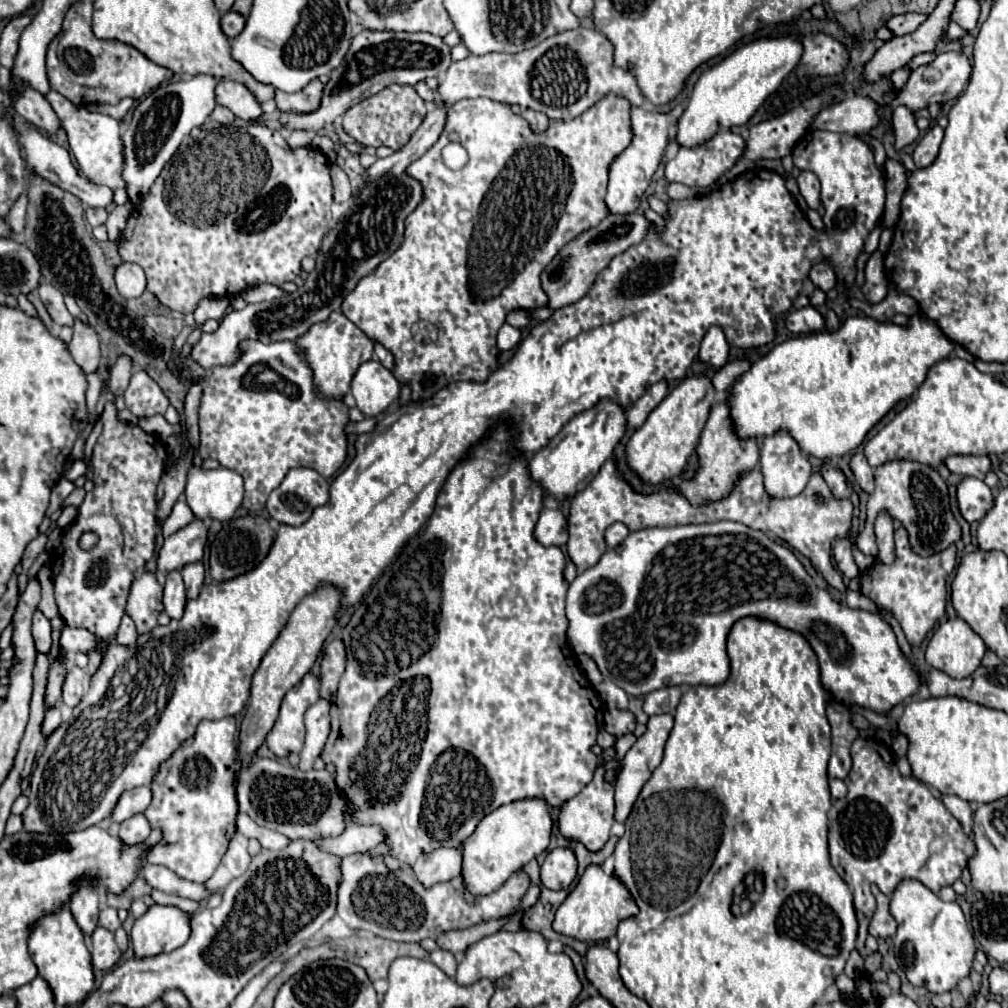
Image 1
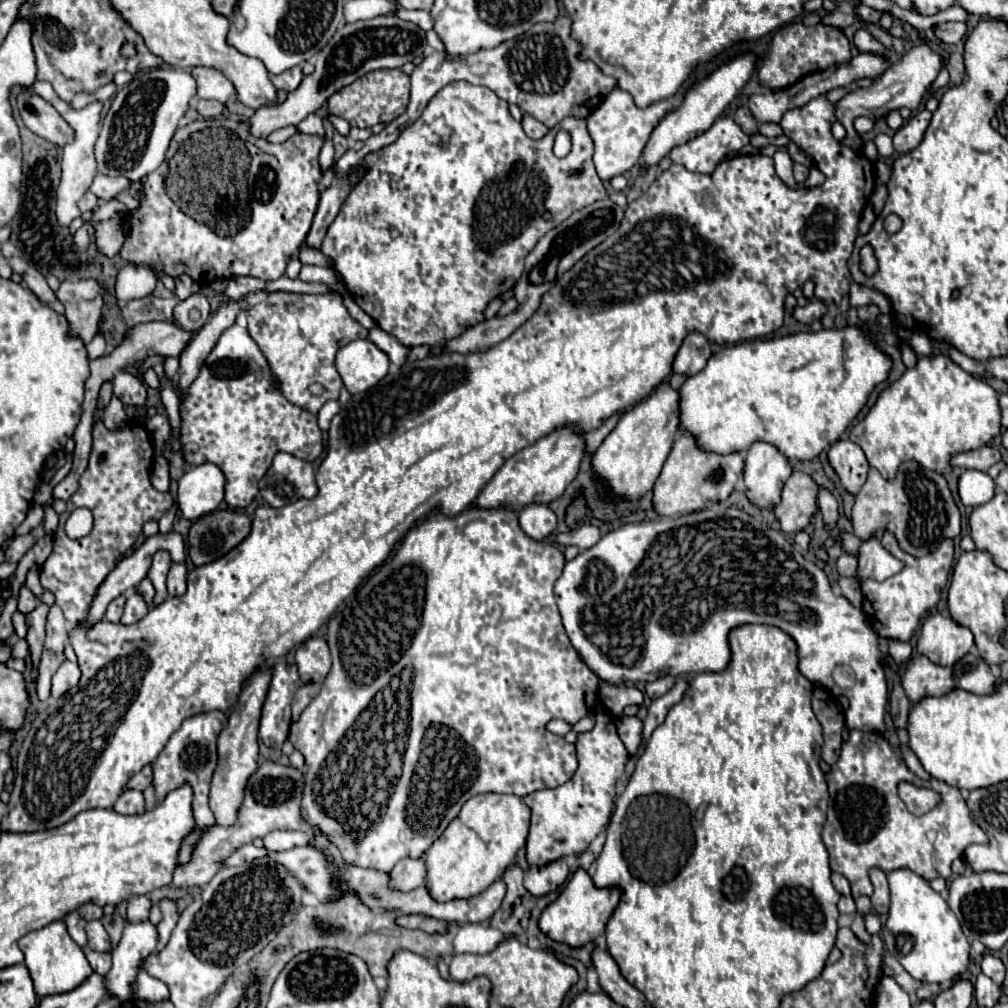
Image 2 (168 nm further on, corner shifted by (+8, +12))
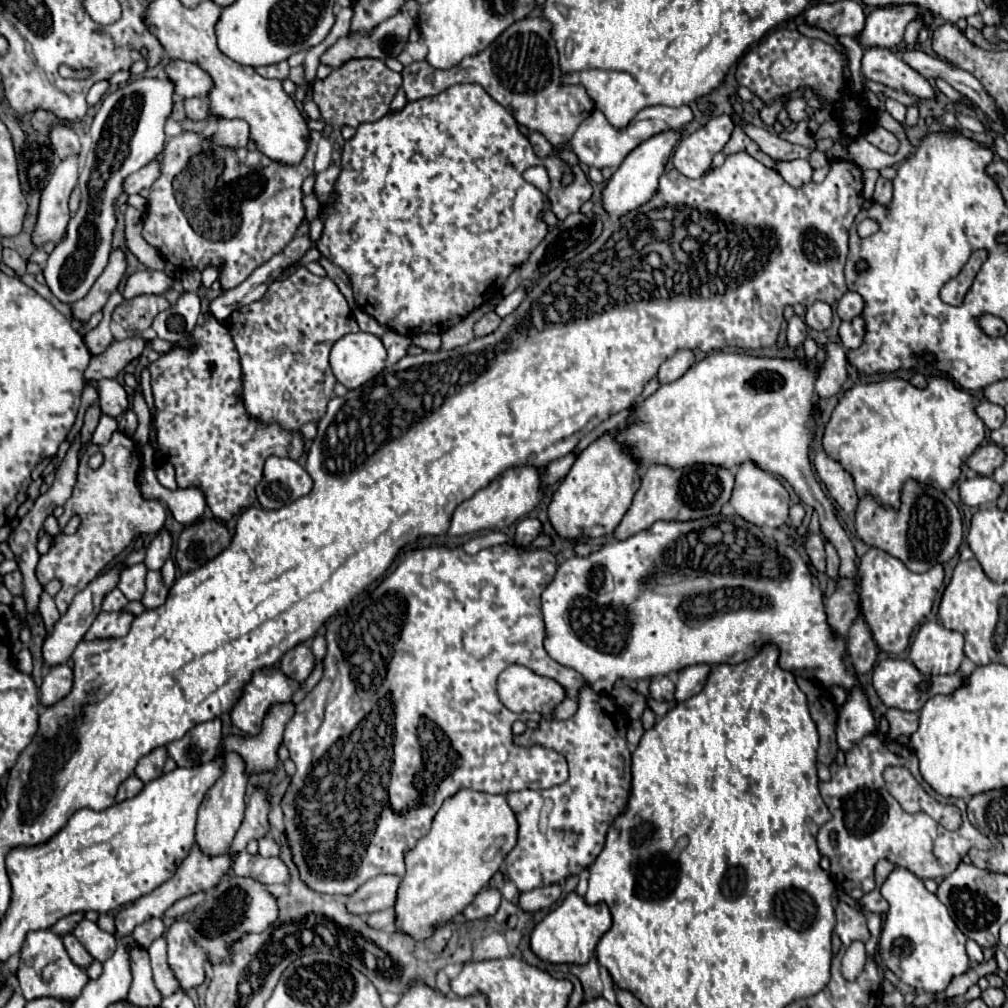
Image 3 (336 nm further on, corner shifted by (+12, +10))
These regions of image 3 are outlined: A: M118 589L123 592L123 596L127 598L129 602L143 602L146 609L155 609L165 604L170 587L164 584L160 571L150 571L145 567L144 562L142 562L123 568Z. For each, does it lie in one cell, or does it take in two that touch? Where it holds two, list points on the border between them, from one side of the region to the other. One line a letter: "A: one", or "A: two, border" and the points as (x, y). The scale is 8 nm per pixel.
A: two, border (148, 570), (145, 575), (145, 589), (140, 599), (141, 601)

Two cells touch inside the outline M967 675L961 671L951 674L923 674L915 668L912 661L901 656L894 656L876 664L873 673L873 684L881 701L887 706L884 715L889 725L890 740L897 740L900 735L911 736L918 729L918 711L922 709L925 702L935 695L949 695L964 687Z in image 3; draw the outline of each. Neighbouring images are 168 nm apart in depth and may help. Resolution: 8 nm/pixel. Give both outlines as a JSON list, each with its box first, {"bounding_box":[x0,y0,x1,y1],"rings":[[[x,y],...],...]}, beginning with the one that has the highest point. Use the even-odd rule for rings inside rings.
[{"bounding_box":[872,656,968,713],"rings":[[[894,656],[876,664],[872,685],[887,708],[893,707],[902,711],[910,711],[910,713],[918,713],[931,697],[949,695],[964,687],[967,678],[968,676],[963,675],[959,670],[951,674],[923,674],[915,668],[912,661],[901,656]]]},{"bounding_box":[884,707,918,740],"rings":[[[889,707],[884,718],[886,718],[889,725],[890,740],[897,740],[900,735],[911,736],[918,729],[918,713],[910,713],[910,711]]]}]

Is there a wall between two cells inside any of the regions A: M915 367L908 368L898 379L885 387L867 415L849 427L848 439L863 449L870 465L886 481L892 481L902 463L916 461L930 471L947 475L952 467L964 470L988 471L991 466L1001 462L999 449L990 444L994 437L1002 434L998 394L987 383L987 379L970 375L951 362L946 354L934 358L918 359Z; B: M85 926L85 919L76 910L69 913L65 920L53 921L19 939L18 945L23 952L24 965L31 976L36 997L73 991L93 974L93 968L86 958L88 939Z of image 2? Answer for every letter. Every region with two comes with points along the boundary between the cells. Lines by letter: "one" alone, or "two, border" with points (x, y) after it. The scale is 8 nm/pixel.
A: two, border (989, 444), (956, 453), (950, 459), (950, 463), (953, 466)
B: two, border (64, 920), (68, 934), (85, 949)

